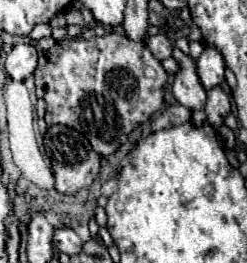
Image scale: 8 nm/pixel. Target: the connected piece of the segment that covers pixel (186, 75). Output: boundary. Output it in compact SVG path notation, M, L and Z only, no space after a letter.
M174 47L172 57L180 63L180 71L176 73L176 79L174 79L174 85L172 85L176 101L190 111L204 109L206 91L202 89L202 85L198 81L194 59L184 55L178 47Z

